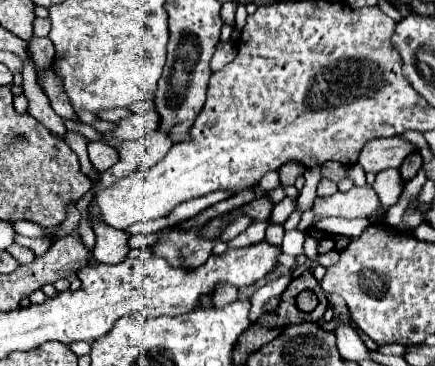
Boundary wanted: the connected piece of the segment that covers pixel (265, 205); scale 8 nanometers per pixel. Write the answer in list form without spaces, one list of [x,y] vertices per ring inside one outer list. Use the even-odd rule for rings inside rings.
[[[264,196],[256,198],[254,202],[246,204],[250,208],[250,216],[254,216],[254,220],[262,220],[262,222],[268,222],[268,216],[270,216],[270,210],[274,204],[270,204],[270,200],[266,200]]]

